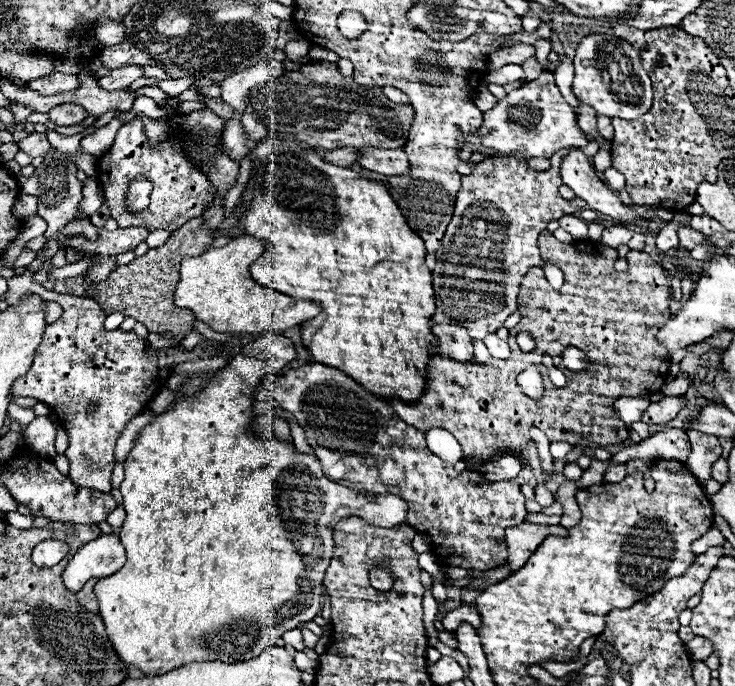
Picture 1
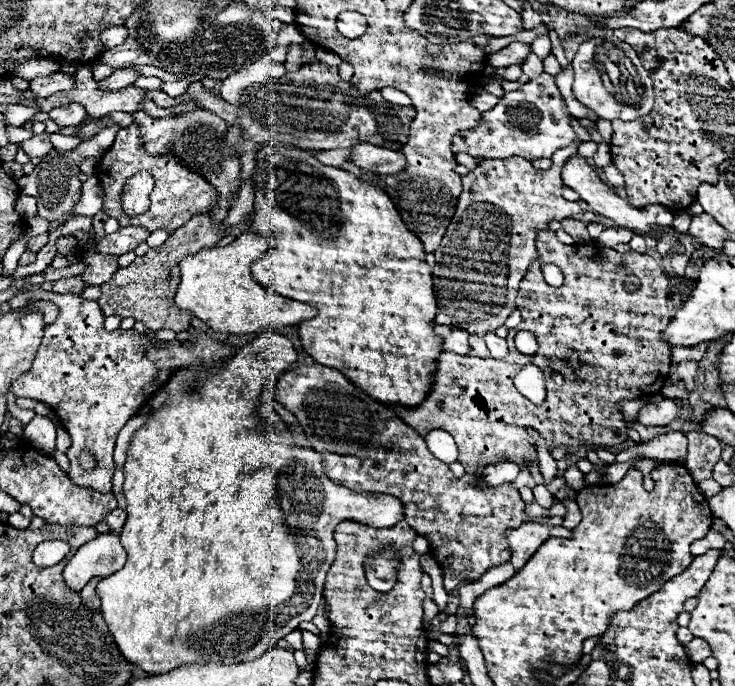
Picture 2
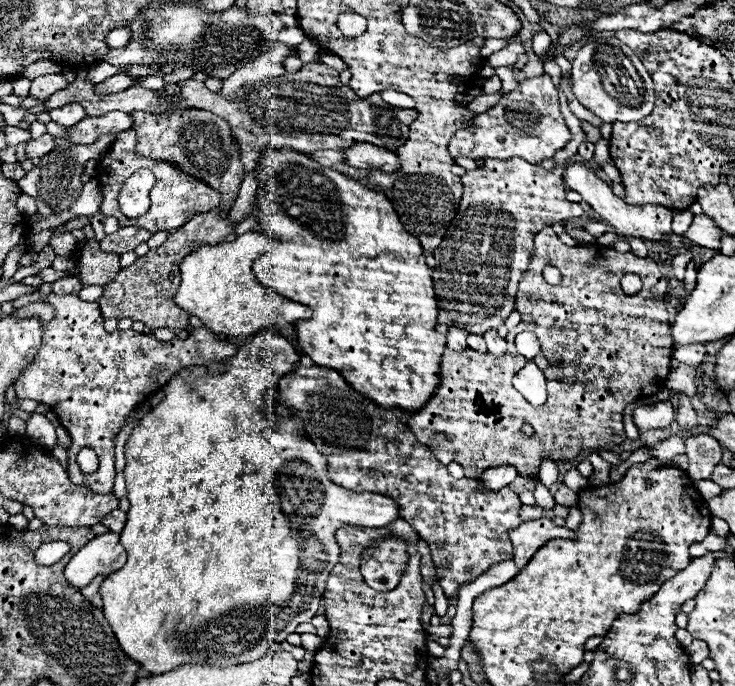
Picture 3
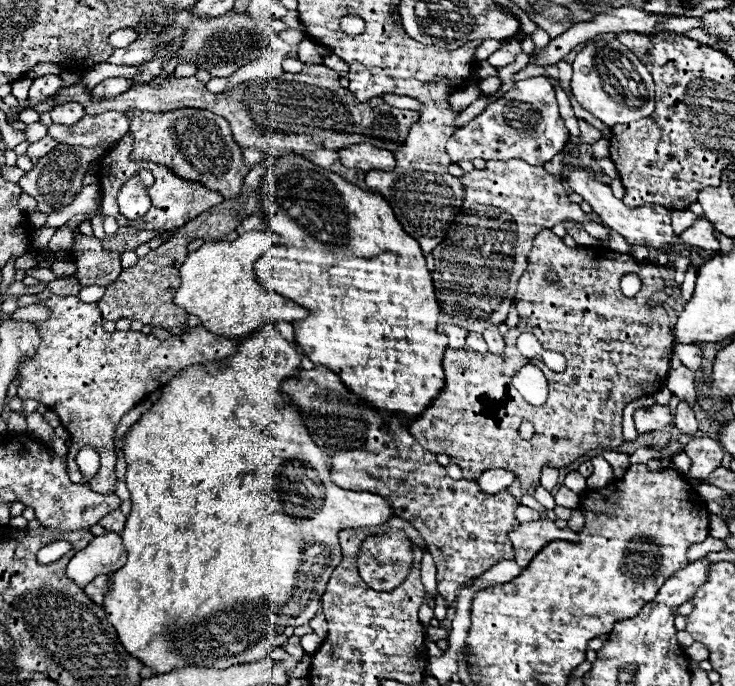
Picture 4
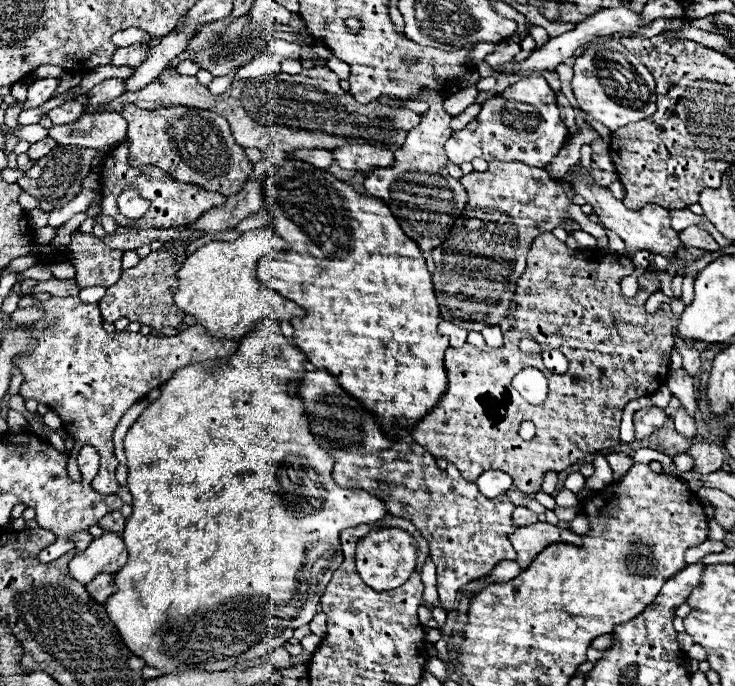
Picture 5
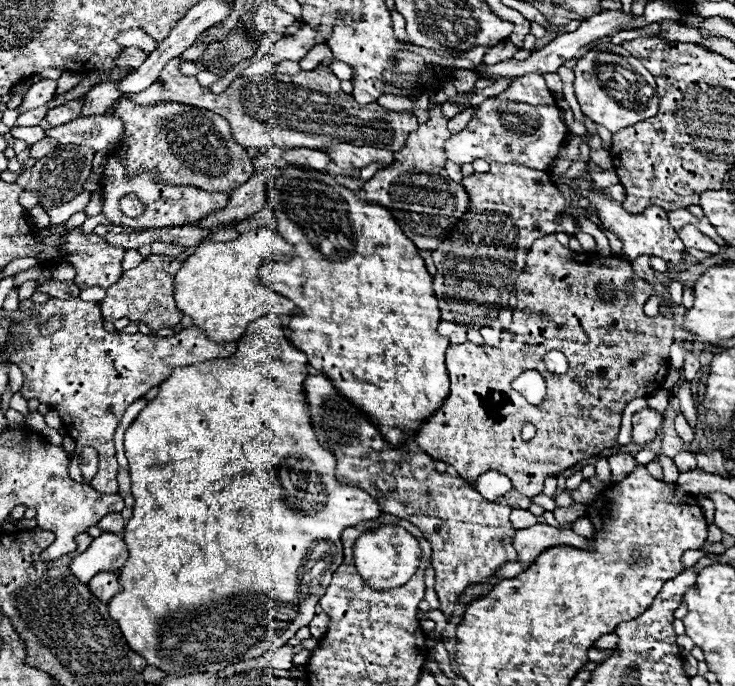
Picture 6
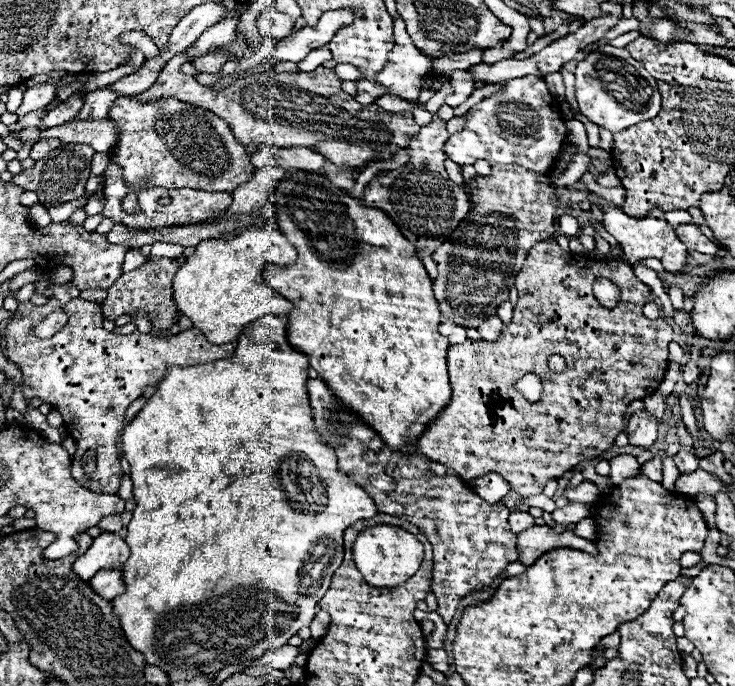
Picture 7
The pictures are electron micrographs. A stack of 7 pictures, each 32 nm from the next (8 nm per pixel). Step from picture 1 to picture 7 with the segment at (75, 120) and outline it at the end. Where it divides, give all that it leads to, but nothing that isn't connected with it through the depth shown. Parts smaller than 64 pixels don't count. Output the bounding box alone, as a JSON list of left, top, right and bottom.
[42,92,86,128]

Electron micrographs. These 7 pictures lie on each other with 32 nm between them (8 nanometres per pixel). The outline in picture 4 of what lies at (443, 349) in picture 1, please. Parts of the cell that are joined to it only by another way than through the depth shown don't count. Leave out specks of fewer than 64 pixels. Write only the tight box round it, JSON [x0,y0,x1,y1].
[438,324,466,348]

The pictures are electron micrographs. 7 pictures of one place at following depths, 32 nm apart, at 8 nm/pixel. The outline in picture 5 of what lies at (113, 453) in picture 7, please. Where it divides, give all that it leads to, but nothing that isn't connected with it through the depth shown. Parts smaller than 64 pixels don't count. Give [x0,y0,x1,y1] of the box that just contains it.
[14,296,238,494]

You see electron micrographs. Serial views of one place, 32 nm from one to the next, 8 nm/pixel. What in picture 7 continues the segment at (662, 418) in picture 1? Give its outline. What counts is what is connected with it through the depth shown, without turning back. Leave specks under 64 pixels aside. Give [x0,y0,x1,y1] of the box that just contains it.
[626,412,658,448]

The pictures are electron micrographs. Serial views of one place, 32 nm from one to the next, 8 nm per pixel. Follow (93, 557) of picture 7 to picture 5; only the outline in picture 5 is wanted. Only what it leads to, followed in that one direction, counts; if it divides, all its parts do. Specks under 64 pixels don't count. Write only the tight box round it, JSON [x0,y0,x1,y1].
[68,532,128,584]

